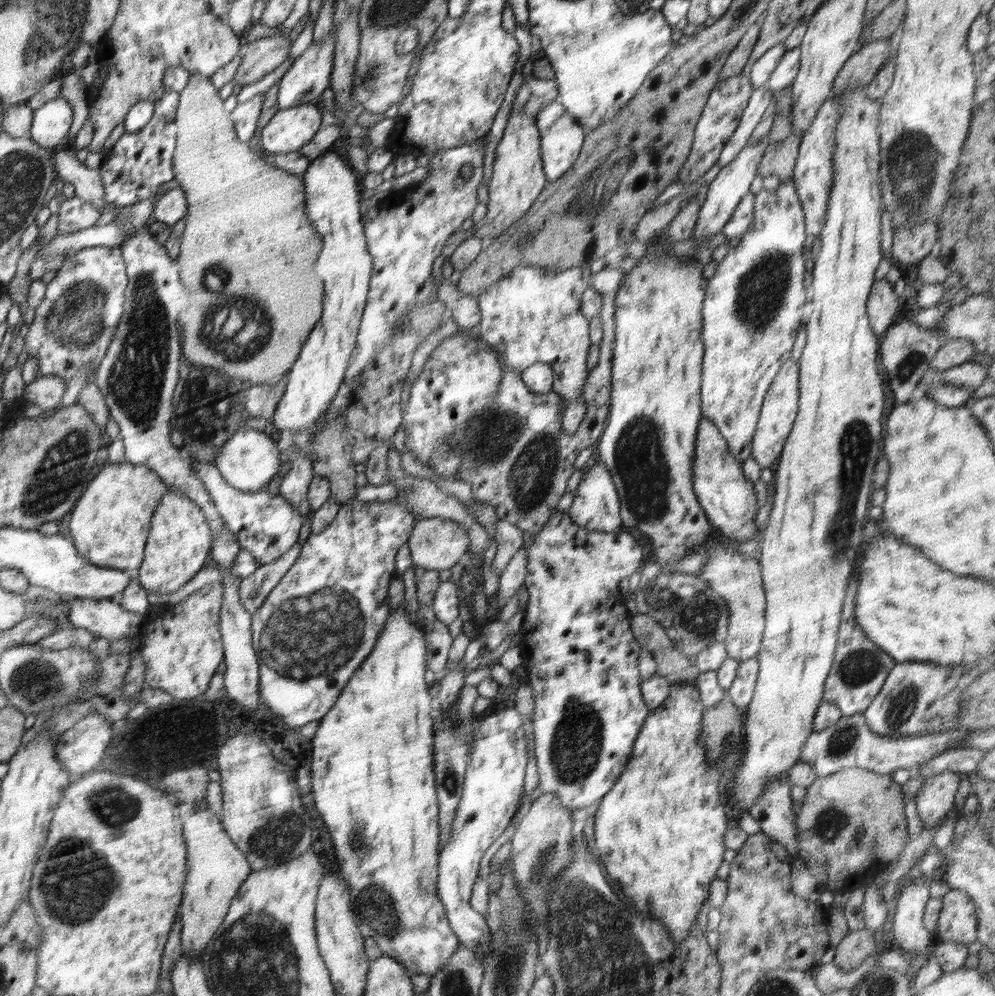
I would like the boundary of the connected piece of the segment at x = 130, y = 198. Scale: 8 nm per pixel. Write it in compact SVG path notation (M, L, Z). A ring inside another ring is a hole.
M175 91L162 95L155 101L154 115L146 124L146 127L138 132L124 132L113 146L112 151L105 154L102 164L99 166L102 183L104 186L104 201L114 206L133 205L140 200L146 200L156 195L165 184L174 180L174 168L172 168L172 155L177 143L177 128L173 125L175 115L179 106L179 94Z

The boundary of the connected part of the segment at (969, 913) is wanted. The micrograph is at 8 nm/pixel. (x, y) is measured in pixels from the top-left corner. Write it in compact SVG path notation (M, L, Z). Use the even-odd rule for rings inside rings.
M950 889L942 900L942 910L936 921L936 940L963 945L977 940L976 908L969 894L962 889Z

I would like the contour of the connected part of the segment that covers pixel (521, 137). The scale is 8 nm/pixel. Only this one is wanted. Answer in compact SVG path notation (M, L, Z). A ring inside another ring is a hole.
M531 114L511 116L503 131L502 139L494 152L492 178L488 182L488 205L485 217L474 236L481 238L484 246L492 243L502 231L512 227L518 219L528 213L532 203L546 187L547 179L541 159L540 129Z

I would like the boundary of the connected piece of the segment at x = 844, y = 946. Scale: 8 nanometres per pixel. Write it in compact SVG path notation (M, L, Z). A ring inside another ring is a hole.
M866 928L850 930L836 945L833 962L843 971L854 970L875 953L876 943L872 931Z

